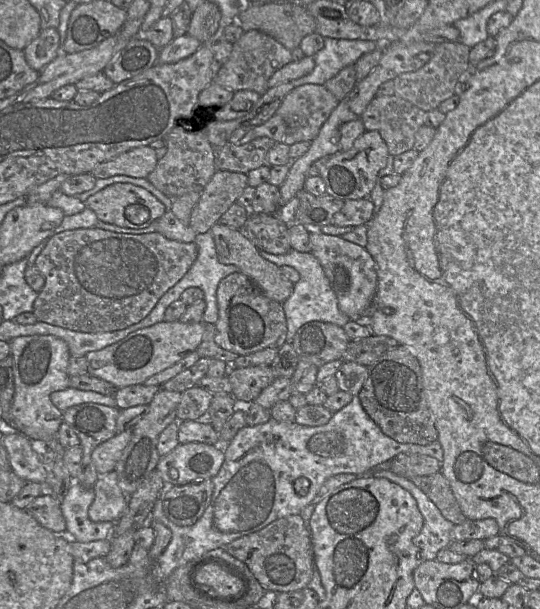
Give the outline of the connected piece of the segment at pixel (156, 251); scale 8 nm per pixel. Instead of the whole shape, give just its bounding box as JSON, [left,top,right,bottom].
[32,228,198,333]

